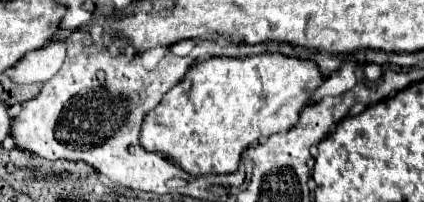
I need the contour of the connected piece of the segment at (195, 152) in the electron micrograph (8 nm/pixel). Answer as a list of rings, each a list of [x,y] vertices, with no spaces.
[[[262,53],[262,55],[254,55],[254,57],[240,57],[240,59],[234,59],[234,57],[210,57],[206,61],[200,61],[196,63],[188,75],[178,83],[178,87],[174,87],[172,91],[168,91],[164,95],[164,99],[160,101],[158,109],[150,111],[148,117],[144,119],[142,123],[142,133],[140,133],[140,143],[144,149],[148,151],[158,151],[162,155],[166,155],[168,159],[174,159],[174,163],[178,163],[182,169],[186,169],[186,173],[190,175],[208,175],[208,173],[230,173],[230,171],[236,171],[238,169],[238,163],[240,163],[240,155],[242,151],[260,139],[260,135],[264,137],[270,137],[274,133],[280,133],[280,131],[290,131],[296,123],[298,123],[298,117],[300,117],[300,111],[304,107],[308,107],[314,99],[314,93],[316,89],[322,87],[322,73],[318,69],[318,65],[314,65],[314,61],[306,61],[306,59],[296,59],[296,57],[286,57],[282,53]]]

